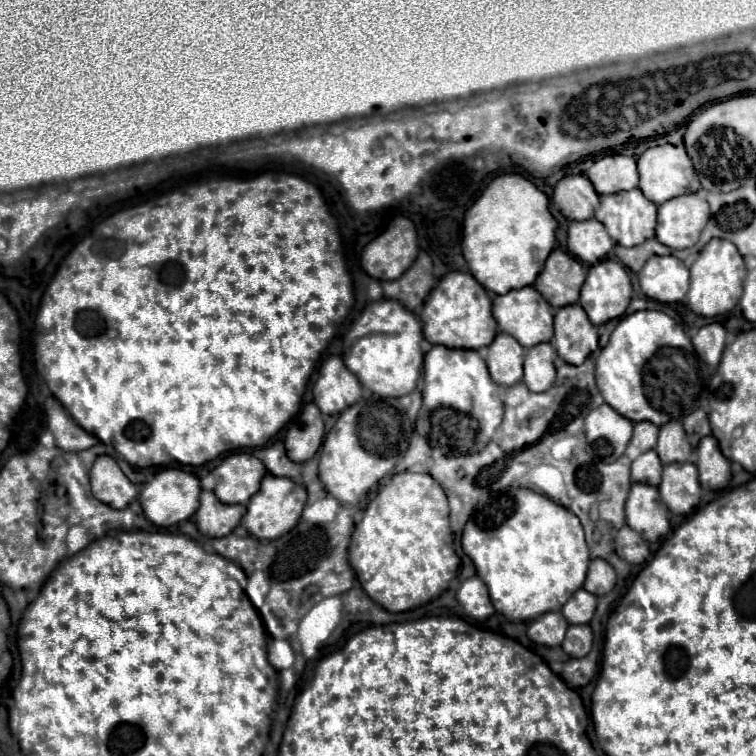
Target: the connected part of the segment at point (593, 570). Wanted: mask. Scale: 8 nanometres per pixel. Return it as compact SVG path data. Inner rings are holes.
M594 559L590 563L590 569L588 569L588 575L584 581L584 589L602 597L614 589L614 583L616 583L614 567L604 559Z

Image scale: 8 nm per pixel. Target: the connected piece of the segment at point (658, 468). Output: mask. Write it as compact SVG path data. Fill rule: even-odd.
M654 451L642 453L632 463L632 481L634 483L646 483L646 485L658 485L662 475L662 463Z

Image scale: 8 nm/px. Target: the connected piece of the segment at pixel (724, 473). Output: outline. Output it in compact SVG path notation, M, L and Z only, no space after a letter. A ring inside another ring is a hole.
M702 437L698 447L698 477L704 489L722 489L730 481L730 461L722 455L716 437Z

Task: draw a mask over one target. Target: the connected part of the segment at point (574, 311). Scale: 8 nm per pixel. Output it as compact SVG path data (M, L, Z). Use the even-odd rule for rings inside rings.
M578 303L556 311L552 345L570 365L582 365L586 357L598 349L598 331Z

